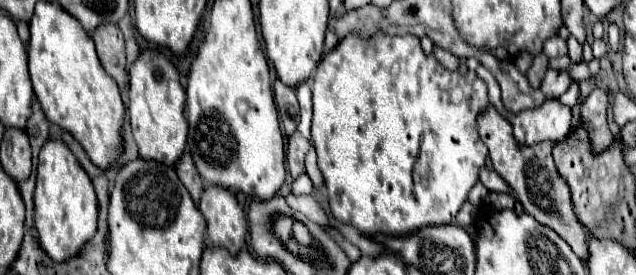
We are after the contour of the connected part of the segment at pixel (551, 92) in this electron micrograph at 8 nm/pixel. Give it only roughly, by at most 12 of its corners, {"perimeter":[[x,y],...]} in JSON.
{"perimeter":[[548,69],[540,89],[558,99],[574,79],[566,71]]}

